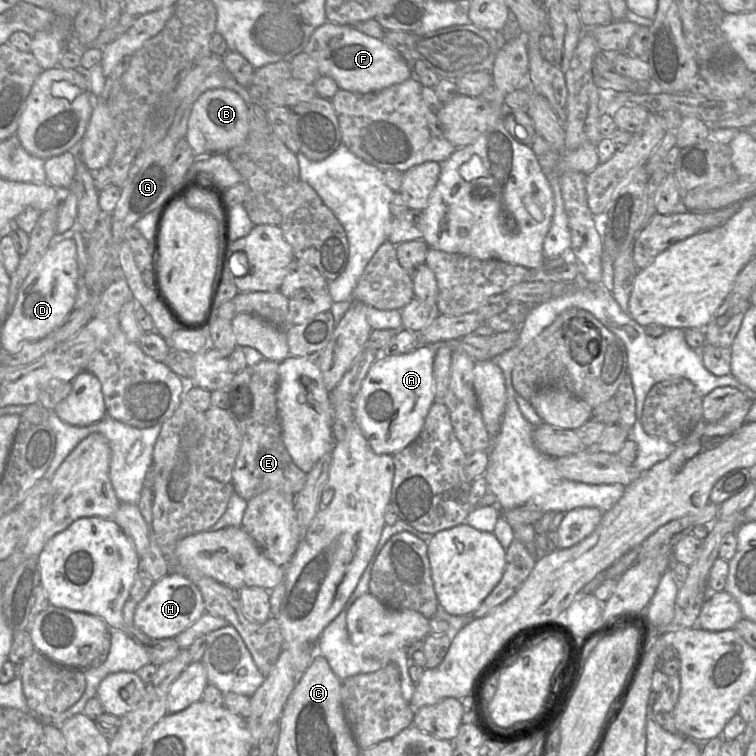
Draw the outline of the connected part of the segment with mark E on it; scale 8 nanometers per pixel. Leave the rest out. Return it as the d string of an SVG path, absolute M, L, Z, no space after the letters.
M264 359L258 364L247 366L223 388L227 394L225 409L242 438L231 482L234 491L247 501L269 489L296 496L306 483L306 473L294 463L282 440L277 405L278 377L279 363Z

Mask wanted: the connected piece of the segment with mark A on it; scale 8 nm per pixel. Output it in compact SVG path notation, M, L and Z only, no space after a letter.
M420 344L408 353L378 358L371 365L353 401L353 412L355 420L374 453L394 455L410 445L422 431L429 410L435 403L433 377L435 355L435 346Z

